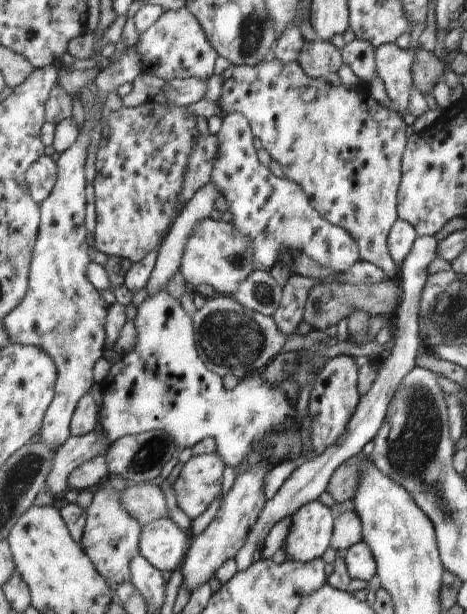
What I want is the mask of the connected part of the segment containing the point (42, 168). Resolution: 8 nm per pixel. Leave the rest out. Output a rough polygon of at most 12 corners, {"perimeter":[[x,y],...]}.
{"perimeter":[[43,155],[29,166],[29,196],[41,204],[57,178],[56,162]]}

